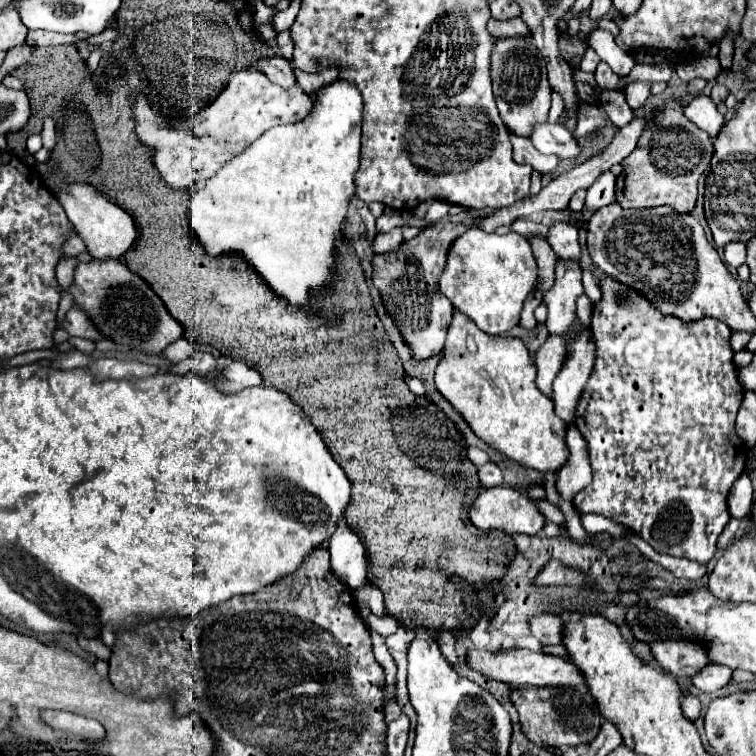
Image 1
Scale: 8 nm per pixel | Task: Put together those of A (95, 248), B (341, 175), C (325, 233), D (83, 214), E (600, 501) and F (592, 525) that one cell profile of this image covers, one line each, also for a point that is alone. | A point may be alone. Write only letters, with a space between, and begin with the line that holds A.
A D
B C
E
F

